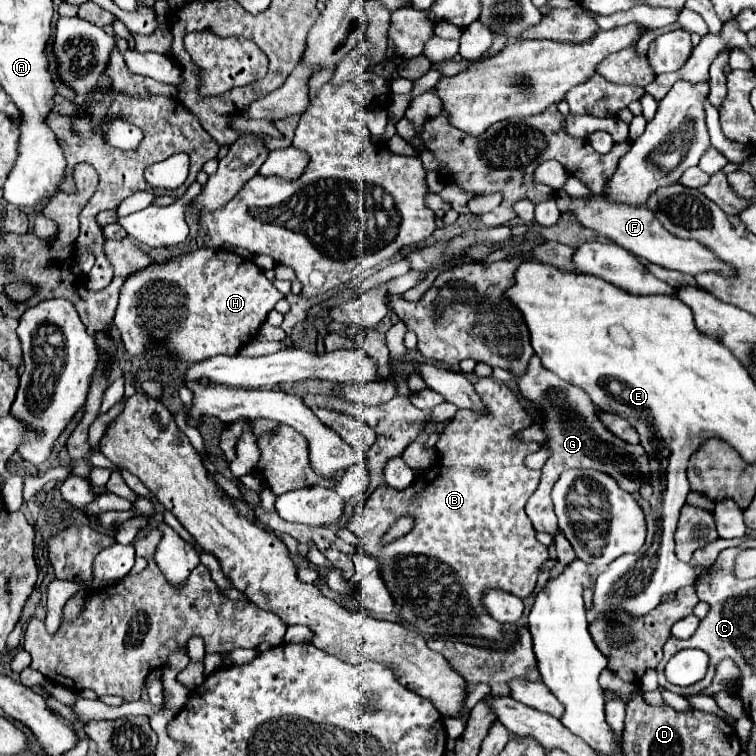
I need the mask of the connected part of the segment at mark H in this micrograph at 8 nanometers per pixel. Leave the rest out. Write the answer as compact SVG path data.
M198 249L190 255L146 267L134 273L134 277L128 277L122 285L114 325L120 331L126 351L140 359L150 343L164 341L174 357L186 363L196 363L214 355L236 355L256 337L260 325L266 321L266 315L282 297L284 295L264 277L264 271L250 259L224 249Z

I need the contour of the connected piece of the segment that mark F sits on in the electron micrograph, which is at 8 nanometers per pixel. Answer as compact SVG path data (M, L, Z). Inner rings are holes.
M592 197L588 201L584 199L572 199L570 213L578 217L578 221L584 227L596 229L598 233L604 233L612 243L618 243L620 247L628 249L636 257L642 257L646 261L652 261L664 269L674 269L688 275L698 273L718 273L726 279L736 277L736 269L728 263L724 263L720 257L710 253L706 245L702 245L696 239L680 239L672 235L668 229L662 227L662 223L656 219L656 215L648 207L634 207L634 205L622 205L622 203L610 203L604 197Z

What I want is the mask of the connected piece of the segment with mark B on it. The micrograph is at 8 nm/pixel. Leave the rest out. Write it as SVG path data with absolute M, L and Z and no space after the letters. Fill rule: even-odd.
M492 377L480 379L474 387L490 413L482 417L470 411L456 413L438 441L442 471L436 465L428 469L426 475L420 473L416 485L404 491L396 491L388 485L378 487L366 503L356 509L358 515L348 525L348 529L362 539L364 549L378 557L384 581L394 593L398 615L416 627L424 639L458 639L458 635L486 639L502 637L500 623L496 623L482 605L482 589L498 587L518 597L528 597L536 587L540 565L548 559L548 549L536 541L536 529L524 511L526 501L540 483L540 471L532 471L524 465L524 457L538 451L540 445L518 439L518 433L534 423L532 409L528 411L508 385ZM402 515L416 517L414 529L394 543L384 545L382 535Z

